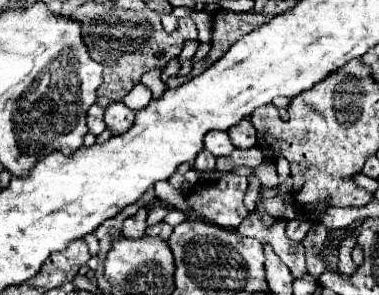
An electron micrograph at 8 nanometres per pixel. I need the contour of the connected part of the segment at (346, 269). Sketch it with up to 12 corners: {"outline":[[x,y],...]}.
{"outline":[[349,236],[340,246],[338,269],[351,275],[356,265],[351,252],[356,239]]}

